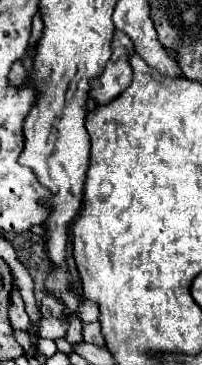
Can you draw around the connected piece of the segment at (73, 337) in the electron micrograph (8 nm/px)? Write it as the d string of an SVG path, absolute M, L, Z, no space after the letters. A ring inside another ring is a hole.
M72 315L69 320L69 328L66 334L66 340L70 344L80 343L83 341L82 323L77 315Z

